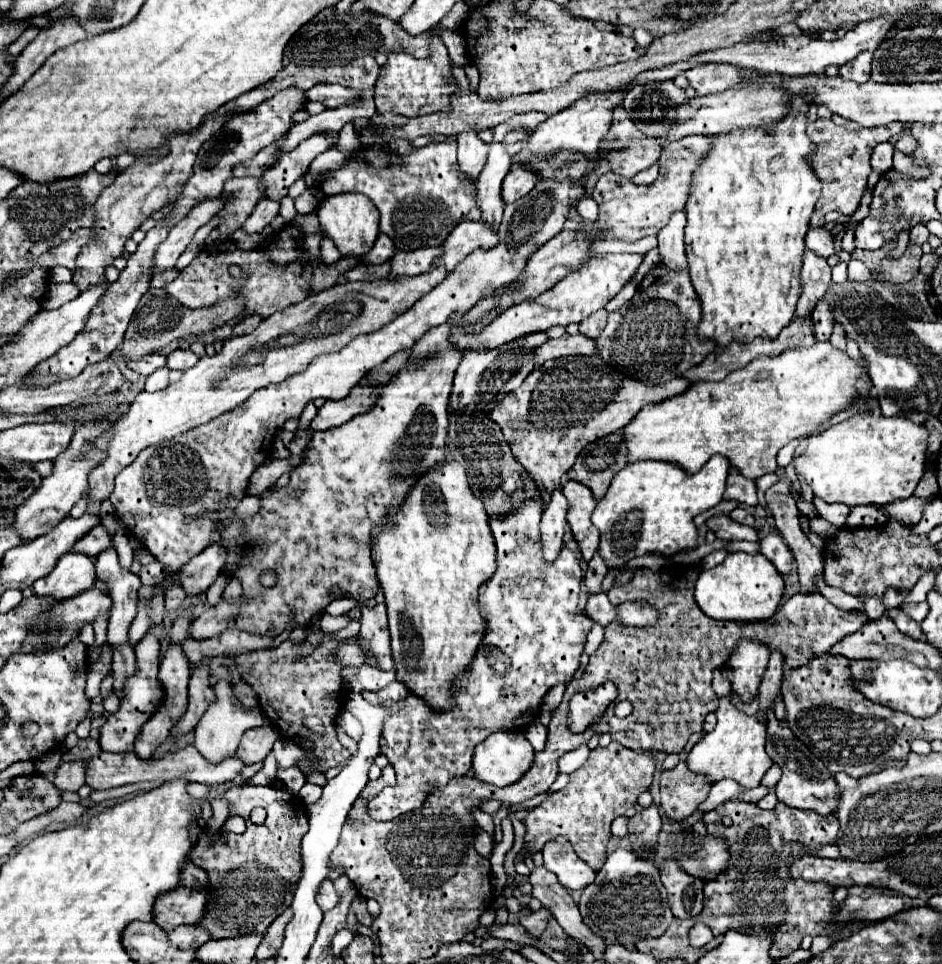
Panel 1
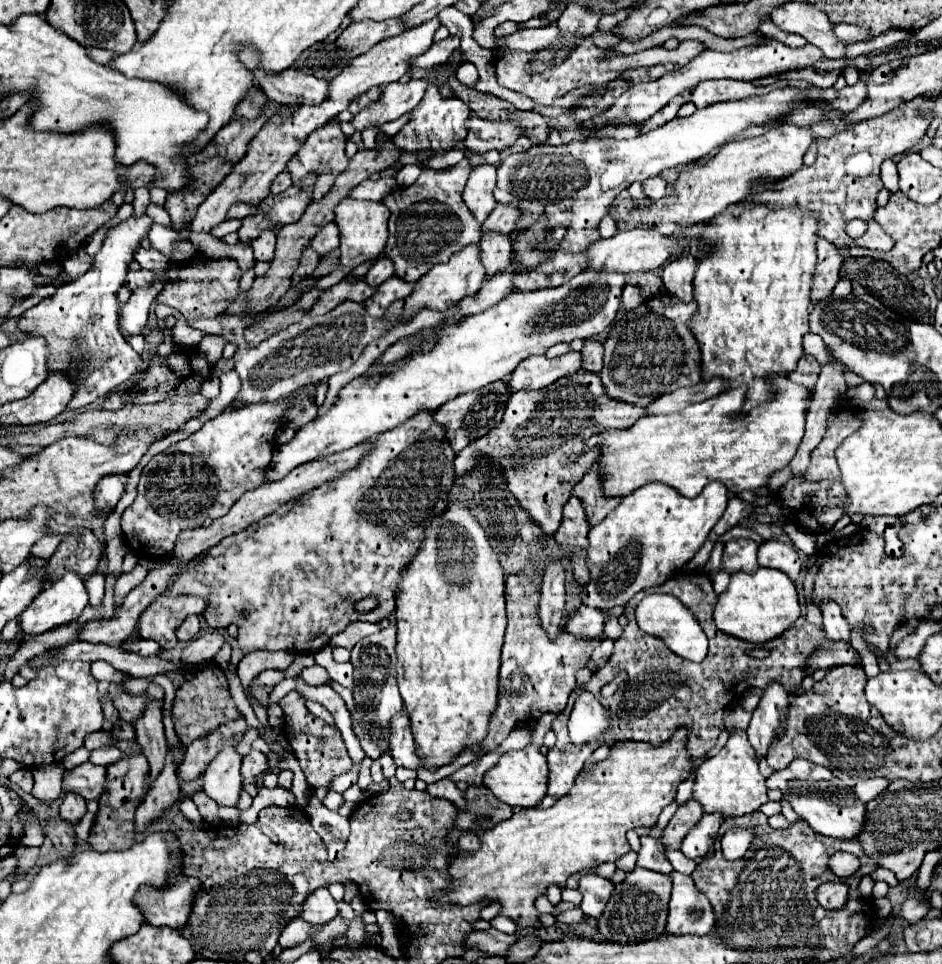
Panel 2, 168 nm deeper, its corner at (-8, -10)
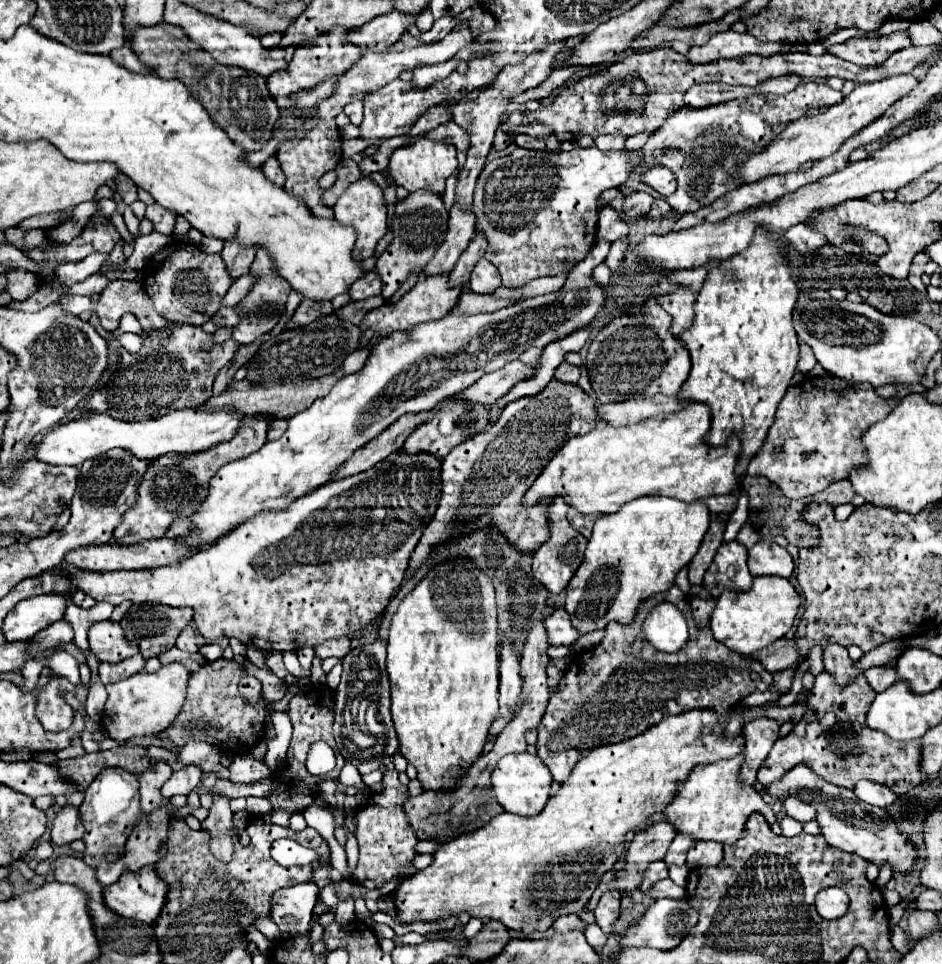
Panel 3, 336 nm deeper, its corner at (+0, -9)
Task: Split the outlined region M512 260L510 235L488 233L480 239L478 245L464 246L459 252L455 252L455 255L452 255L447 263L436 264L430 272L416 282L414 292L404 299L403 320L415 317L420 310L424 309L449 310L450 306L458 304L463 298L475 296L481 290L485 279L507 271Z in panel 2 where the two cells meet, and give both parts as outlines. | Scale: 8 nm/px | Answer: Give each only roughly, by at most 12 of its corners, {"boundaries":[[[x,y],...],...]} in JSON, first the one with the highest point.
{"boundaries":[[[488,233],[478,244],[486,279],[513,260],[510,235]],[[478,245],[436,264],[404,299],[403,320],[449,310],[486,279]]]}

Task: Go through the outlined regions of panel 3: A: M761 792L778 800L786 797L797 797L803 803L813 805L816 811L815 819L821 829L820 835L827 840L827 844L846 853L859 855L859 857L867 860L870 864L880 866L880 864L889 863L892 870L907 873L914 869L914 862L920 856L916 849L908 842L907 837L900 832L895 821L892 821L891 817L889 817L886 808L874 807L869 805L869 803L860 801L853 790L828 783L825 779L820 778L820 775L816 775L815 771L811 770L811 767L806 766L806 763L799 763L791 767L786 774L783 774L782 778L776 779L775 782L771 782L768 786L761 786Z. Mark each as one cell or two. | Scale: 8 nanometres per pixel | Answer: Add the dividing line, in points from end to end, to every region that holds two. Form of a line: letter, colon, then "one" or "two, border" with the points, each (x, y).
A: one

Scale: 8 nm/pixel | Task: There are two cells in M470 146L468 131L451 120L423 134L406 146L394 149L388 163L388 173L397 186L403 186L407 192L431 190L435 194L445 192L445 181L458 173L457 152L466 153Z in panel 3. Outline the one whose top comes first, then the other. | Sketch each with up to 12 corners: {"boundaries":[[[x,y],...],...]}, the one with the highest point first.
{"boundaries":[[[453,120],[423,135],[447,140],[457,152],[467,154],[468,131]],[[420,136],[394,149],[388,173],[407,192],[445,192],[457,148]]]}

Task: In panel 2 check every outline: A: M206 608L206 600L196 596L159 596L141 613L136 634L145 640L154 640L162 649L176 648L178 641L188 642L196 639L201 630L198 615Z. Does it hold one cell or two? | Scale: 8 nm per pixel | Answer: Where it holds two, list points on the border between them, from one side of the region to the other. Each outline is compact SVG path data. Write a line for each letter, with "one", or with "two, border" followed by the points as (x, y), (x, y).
A: two, border (197, 615), (190, 614), (180, 624), (175, 632), (178, 640)

